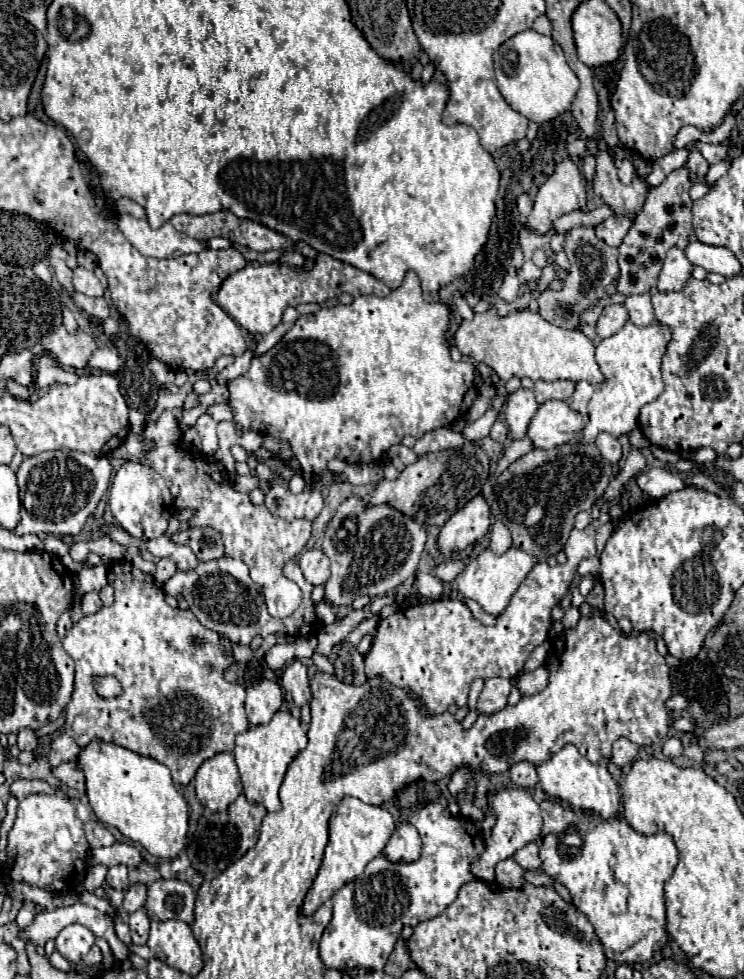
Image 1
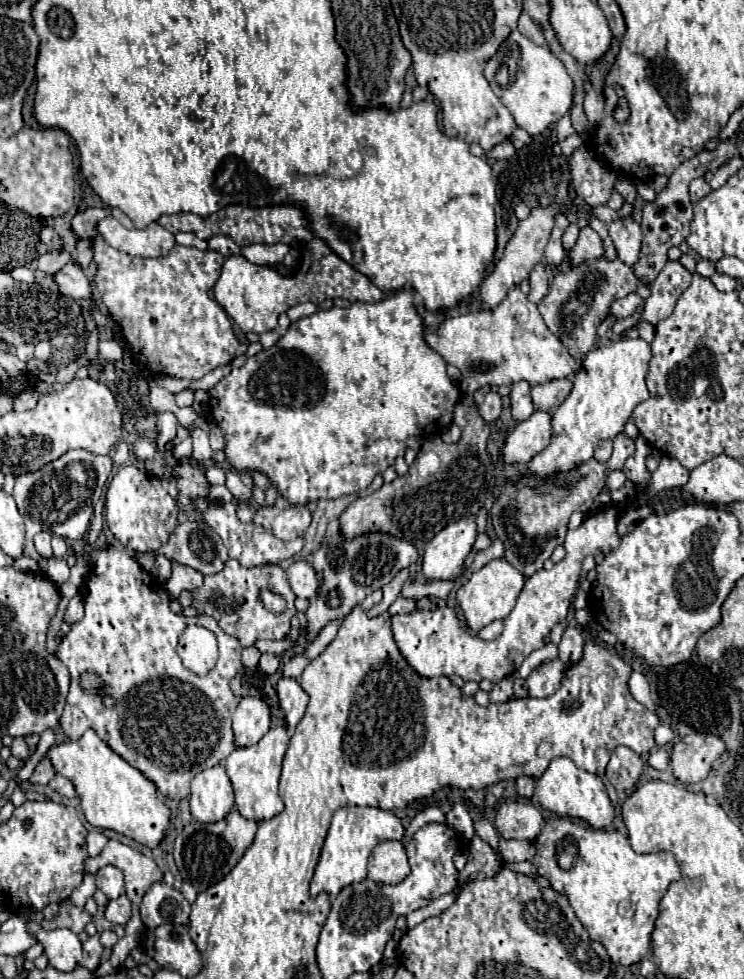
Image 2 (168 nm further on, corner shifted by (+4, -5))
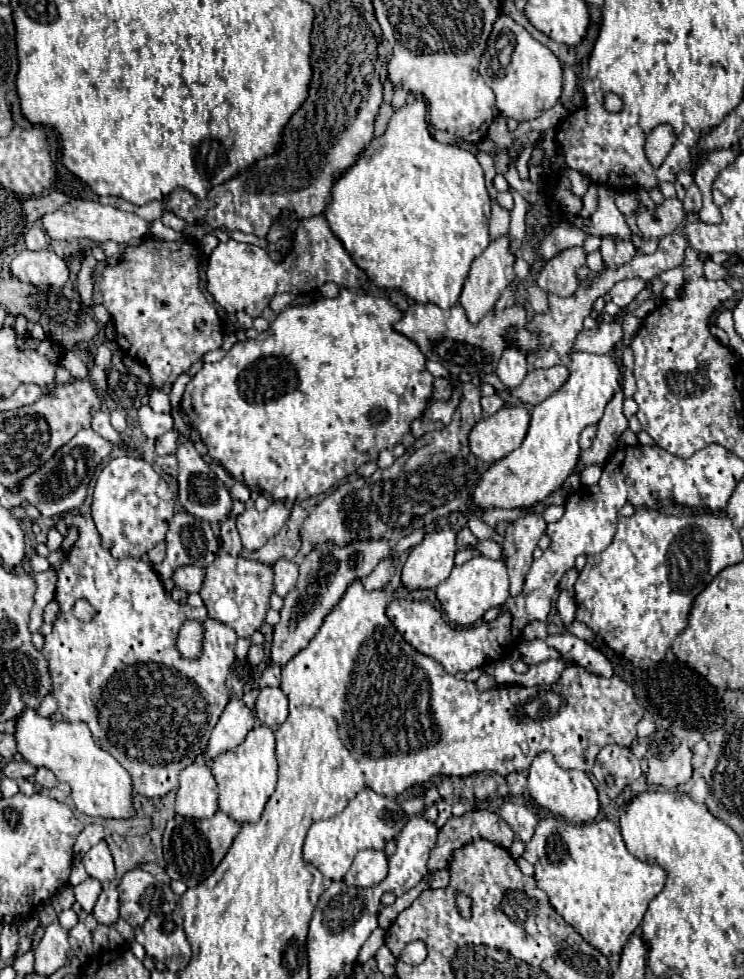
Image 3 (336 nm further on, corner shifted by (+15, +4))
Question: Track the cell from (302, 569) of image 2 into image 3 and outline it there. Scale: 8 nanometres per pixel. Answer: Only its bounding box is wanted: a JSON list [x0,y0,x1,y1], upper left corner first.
[273,560,299,596]

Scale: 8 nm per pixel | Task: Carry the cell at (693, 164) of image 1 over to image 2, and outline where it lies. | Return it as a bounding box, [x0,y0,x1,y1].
[690,177,712,203]

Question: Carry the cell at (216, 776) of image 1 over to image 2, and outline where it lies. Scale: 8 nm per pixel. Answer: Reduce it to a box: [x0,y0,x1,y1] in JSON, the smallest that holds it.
[190,765,234,823]

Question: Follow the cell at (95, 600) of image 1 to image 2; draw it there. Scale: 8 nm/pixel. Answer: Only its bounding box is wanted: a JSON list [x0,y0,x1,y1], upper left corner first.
[64,595,84,623]

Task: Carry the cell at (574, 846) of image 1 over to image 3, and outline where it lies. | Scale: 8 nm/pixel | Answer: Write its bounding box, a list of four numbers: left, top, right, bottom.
[523,818,667,958]

